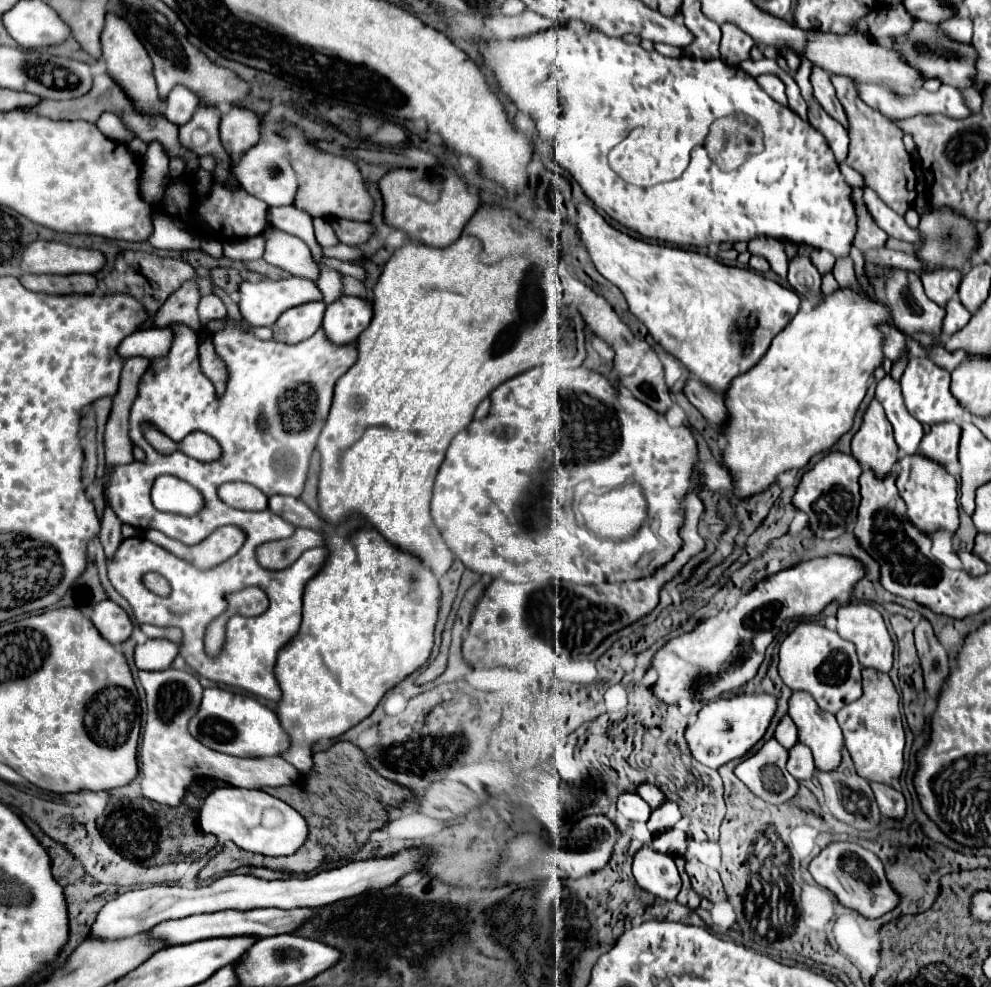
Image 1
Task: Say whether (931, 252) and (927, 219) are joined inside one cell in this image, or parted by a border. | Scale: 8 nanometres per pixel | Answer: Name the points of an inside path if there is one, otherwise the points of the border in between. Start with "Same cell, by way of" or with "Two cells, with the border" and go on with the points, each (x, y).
Same cell, by way of (936, 236)

